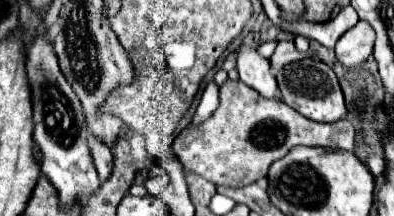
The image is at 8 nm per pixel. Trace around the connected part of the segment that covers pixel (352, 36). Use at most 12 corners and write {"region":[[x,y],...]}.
{"region":[[359,20],[335,46],[343,66],[357,66],[373,52],[375,30]]}

